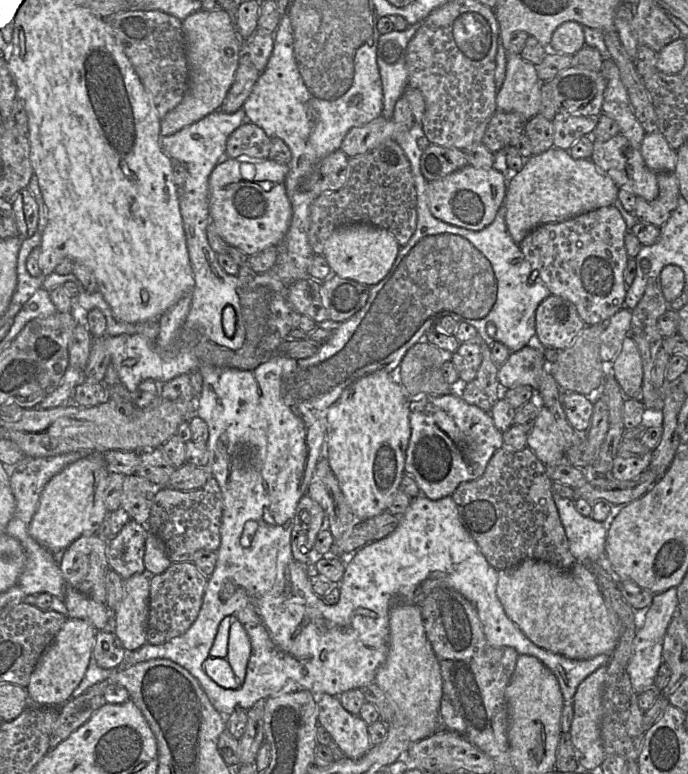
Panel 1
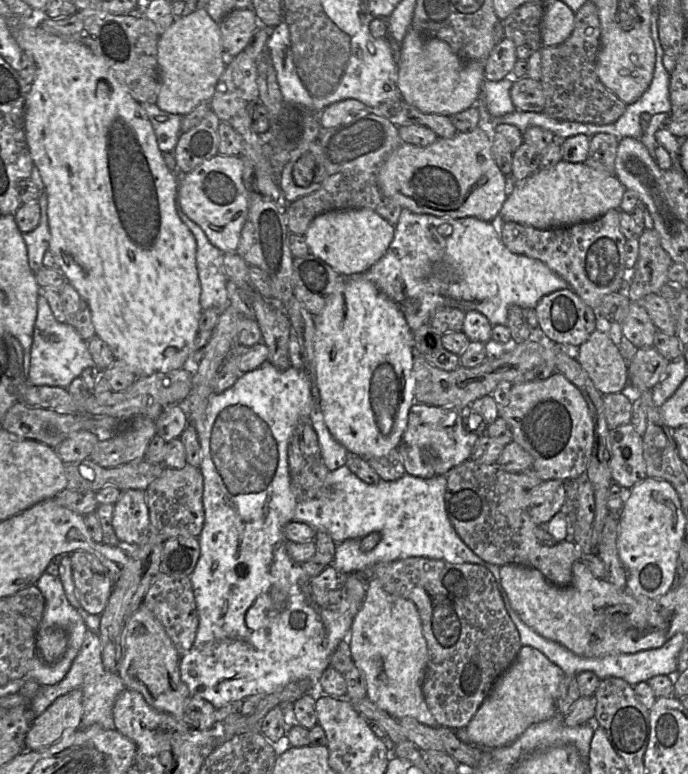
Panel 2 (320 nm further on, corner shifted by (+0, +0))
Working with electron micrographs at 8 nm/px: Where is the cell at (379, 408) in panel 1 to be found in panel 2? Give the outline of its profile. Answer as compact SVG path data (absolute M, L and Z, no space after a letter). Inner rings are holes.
M362 276L345 277L313 321L319 408L329 432L349 453L363 459L385 456L397 448L407 427L409 409L415 402L413 331L398 306Z

